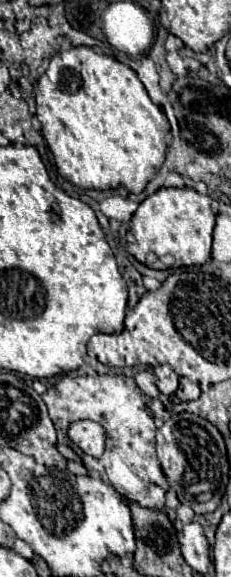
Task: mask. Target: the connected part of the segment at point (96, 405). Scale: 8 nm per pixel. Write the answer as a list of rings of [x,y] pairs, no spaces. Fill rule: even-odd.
[[[96,375],[96,377],[62,377],[60,381],[52,383],[48,391],[42,395],[50,419],[56,425],[58,441],[64,445],[70,445],[76,449],[74,443],[68,441],[68,427],[74,421],[90,419],[102,425],[106,433],[106,449],[100,459],[84,459],[84,465],[88,469],[96,469],[102,473],[102,477],[126,499],[148,507],[168,513],[168,517],[174,521],[174,511],[164,507],[164,495],[168,491],[168,481],[162,473],[160,461],[156,457],[154,449],[154,417],[150,411],[150,399],[138,389],[132,377],[126,375]],[[136,475],[146,483],[146,491],[136,491]]]

